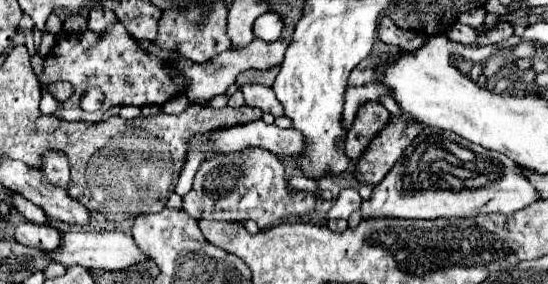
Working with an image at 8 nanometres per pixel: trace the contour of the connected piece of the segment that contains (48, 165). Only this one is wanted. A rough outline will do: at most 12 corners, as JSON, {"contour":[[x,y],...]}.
{"contour":[[61,150],[41,156],[41,174],[67,188],[71,182],[69,160]]}

